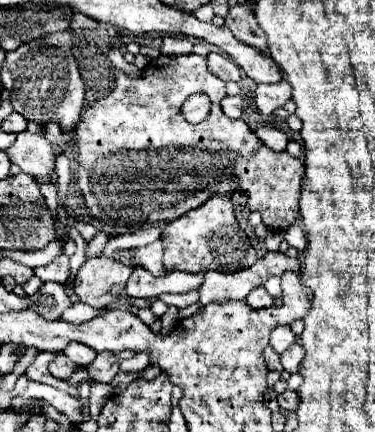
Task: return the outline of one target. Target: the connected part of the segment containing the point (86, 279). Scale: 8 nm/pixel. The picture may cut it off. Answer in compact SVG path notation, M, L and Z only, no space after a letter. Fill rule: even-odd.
M107 256L87 258L73 280L73 292L79 302L93 308L113 306L123 296L131 270L131 266L119 264Z

